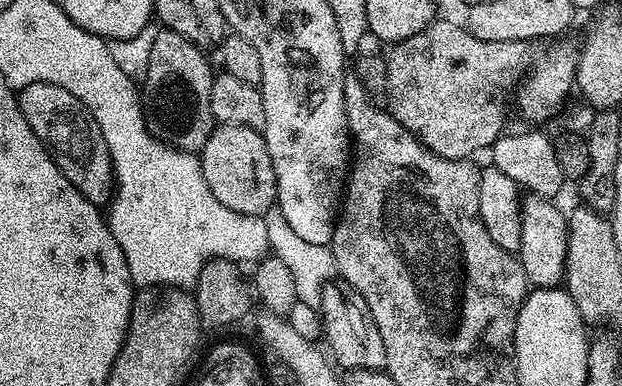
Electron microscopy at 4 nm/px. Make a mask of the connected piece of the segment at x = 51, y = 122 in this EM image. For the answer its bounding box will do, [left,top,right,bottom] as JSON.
[18,82,113,206]

